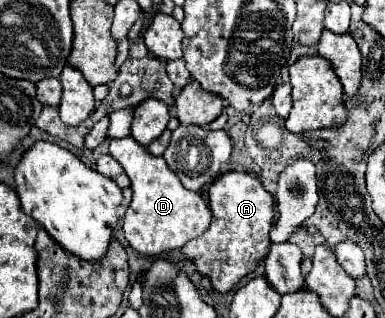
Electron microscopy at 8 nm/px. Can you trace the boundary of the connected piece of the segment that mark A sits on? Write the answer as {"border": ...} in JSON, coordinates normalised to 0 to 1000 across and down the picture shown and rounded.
{"border":[[[600,535],[574,547],[543,591],[543,654],[553,667],[543,723],[486,761],[470,792],[475,818],[501,818],[512,855],[548,881],[558,918],[590,925],[631,868],[652,862],[704,786],[699,723],[714,692],[709,616],[683,591],[673,560],[636,535]]]}

